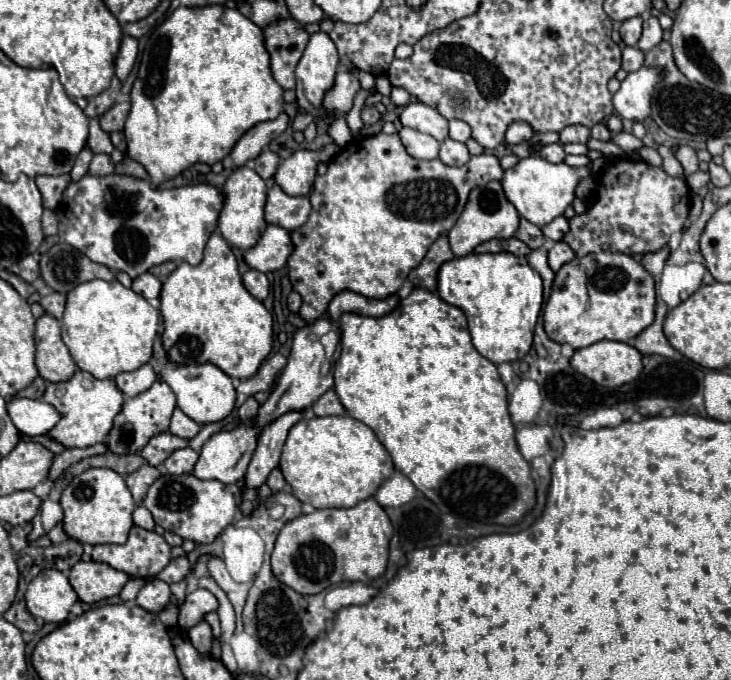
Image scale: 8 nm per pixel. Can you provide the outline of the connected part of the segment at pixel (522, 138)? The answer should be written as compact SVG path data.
M514 122L508 130L506 130L506 144L514 146L514 144L522 144L522 142L530 142L532 138L532 128L526 122Z

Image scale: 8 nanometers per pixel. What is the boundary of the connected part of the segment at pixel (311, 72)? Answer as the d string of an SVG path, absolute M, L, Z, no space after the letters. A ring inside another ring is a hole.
M316 32L296 66L296 102L302 110L318 110L324 102L324 94L334 86L338 70L338 52L328 34Z

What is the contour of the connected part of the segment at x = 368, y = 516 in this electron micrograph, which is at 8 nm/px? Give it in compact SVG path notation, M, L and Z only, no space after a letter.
M362 500L352 508L326 508L312 514L298 516L280 530L272 552L272 572L286 586L300 594L318 594L338 582L370 582L384 574L388 562L388 542L392 538L392 524L384 508L374 500Z

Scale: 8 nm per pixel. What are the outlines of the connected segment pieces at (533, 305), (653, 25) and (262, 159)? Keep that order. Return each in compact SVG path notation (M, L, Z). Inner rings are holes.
M498 252L498 254L468 254L462 258L452 258L444 262L438 272L438 294L444 302L460 308L466 314L468 330L472 336L474 348L494 364L502 362L516 362L522 360L528 350L532 348L534 326L538 314L542 310L542 278L540 274L530 268L526 262L520 262L514 254Z
M644 18L644 32L642 32L642 38L638 42L638 48L642 52L654 48L658 42L662 40L662 28L658 24L658 18Z
M264 150L264 152L256 158L256 166L254 166L254 170L258 172L260 178L268 180L270 176L274 176L276 168L278 168L278 154L272 152L272 150Z

